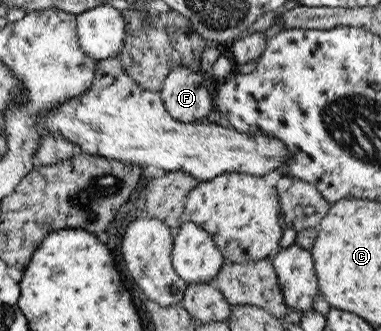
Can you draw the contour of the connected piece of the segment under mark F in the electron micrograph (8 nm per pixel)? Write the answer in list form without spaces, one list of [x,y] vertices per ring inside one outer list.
[[[186,67],[173,68],[163,79],[159,97],[165,110],[180,123],[194,124],[206,120],[213,106],[202,78]]]

